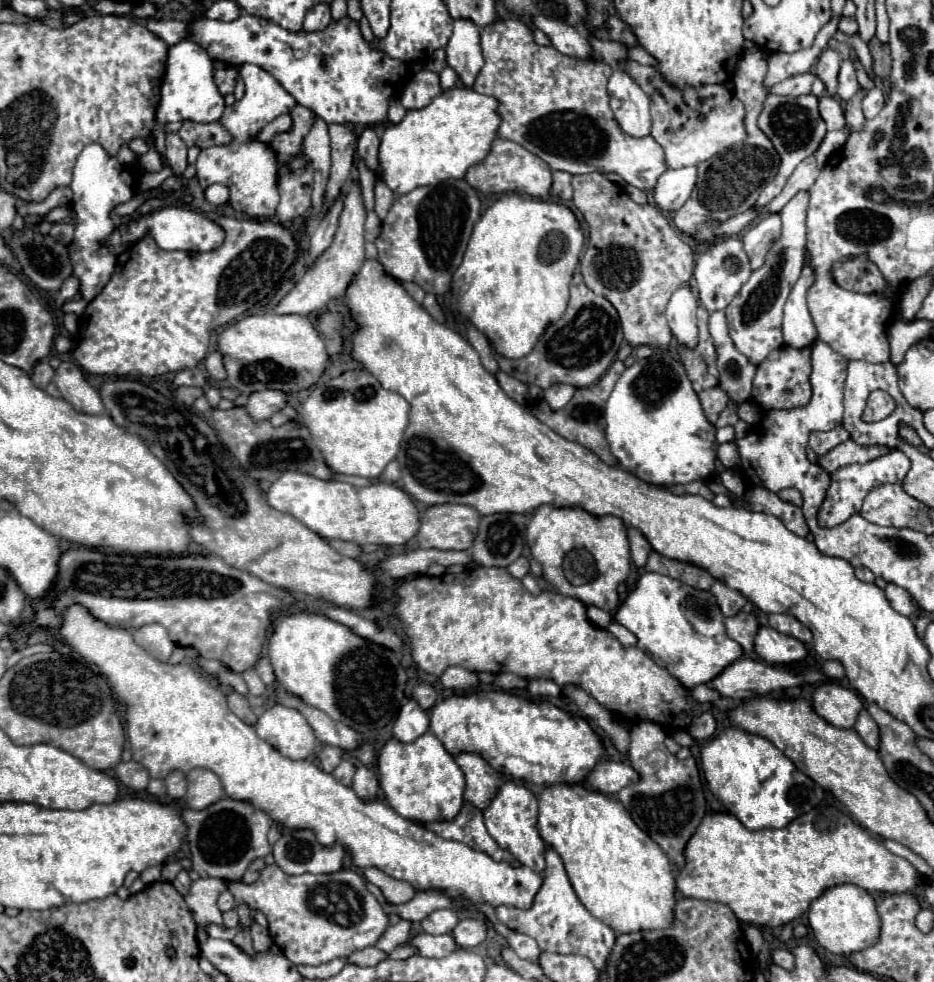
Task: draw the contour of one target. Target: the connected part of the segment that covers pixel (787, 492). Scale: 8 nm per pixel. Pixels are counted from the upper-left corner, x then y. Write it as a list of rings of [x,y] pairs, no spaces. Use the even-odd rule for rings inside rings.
[[[782,489],[782,491],[778,491],[778,497],[792,505],[798,505],[798,507],[802,505],[802,493],[798,493],[798,489]]]

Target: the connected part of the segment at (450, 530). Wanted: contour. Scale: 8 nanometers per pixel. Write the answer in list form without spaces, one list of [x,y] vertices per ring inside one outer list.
[[[432,505],[420,519],[416,541],[422,549],[470,549],[480,513],[468,505]]]

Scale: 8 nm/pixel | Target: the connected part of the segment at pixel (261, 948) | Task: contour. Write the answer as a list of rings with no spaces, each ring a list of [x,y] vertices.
[[[252,921],[252,925],[250,925],[250,935],[252,935],[252,941],[254,941],[256,953],[264,953],[264,951],[268,951],[268,947],[272,945],[272,937],[270,937],[268,929],[260,927],[260,925],[254,923],[254,921]]]

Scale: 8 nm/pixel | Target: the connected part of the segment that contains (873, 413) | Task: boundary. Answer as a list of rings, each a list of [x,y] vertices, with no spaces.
[[[872,391],[864,411],[864,421],[874,423],[886,419],[894,411],[894,399],[886,391]]]

